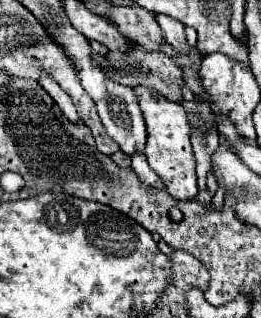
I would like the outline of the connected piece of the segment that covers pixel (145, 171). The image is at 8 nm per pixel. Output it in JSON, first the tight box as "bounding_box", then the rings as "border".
{"bounding_box":[132,153,162,189],"border":[[[138,153],[138,155],[134,155],[134,157],[132,157],[132,169],[136,171],[136,175],[138,175],[146,185],[156,187],[156,189],[160,189],[160,187],[162,187],[160,177],[158,177],[150,167],[148,167],[148,161],[146,161],[144,153]]]}

